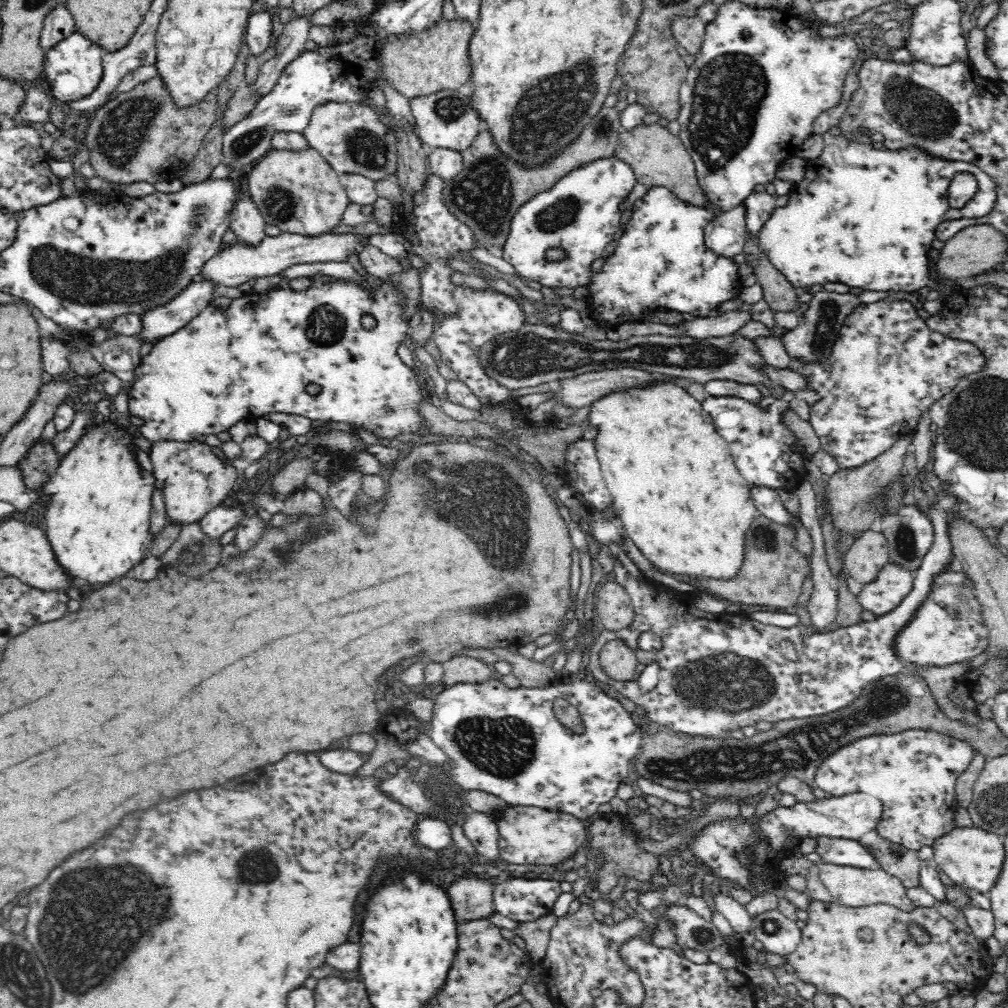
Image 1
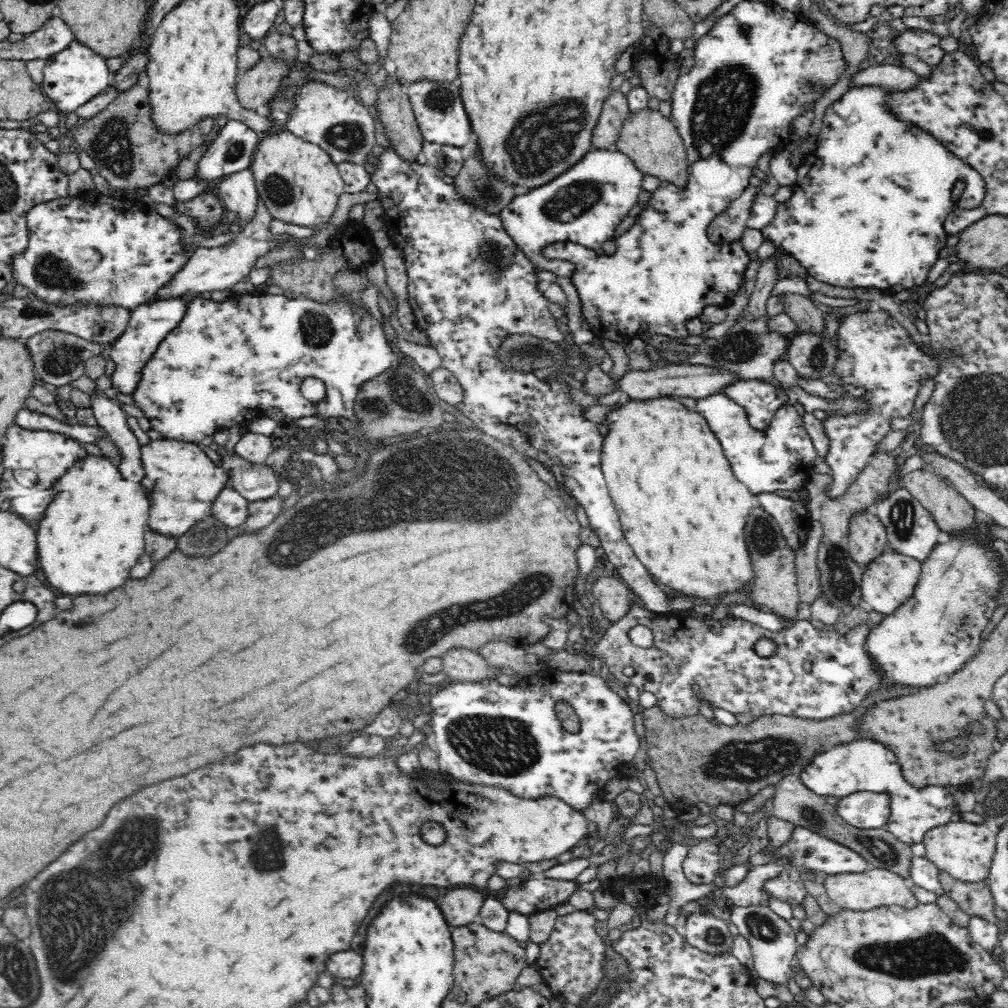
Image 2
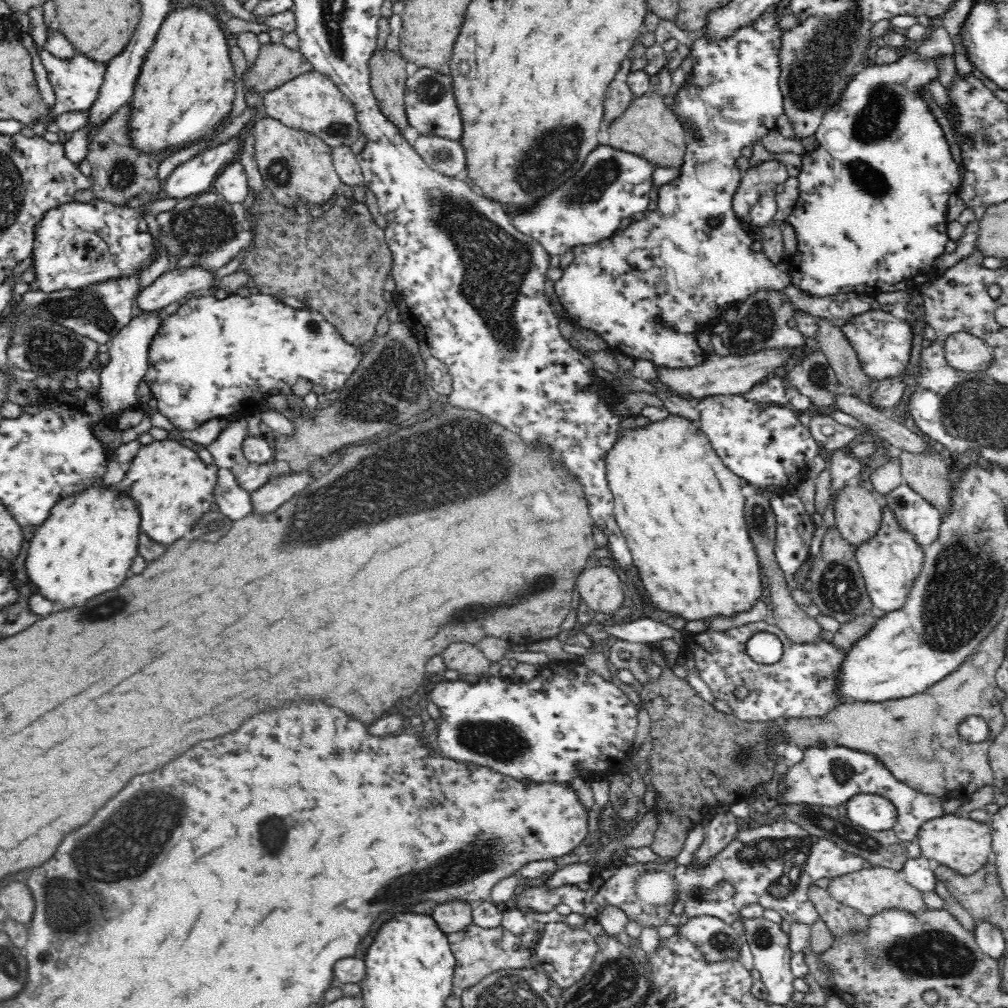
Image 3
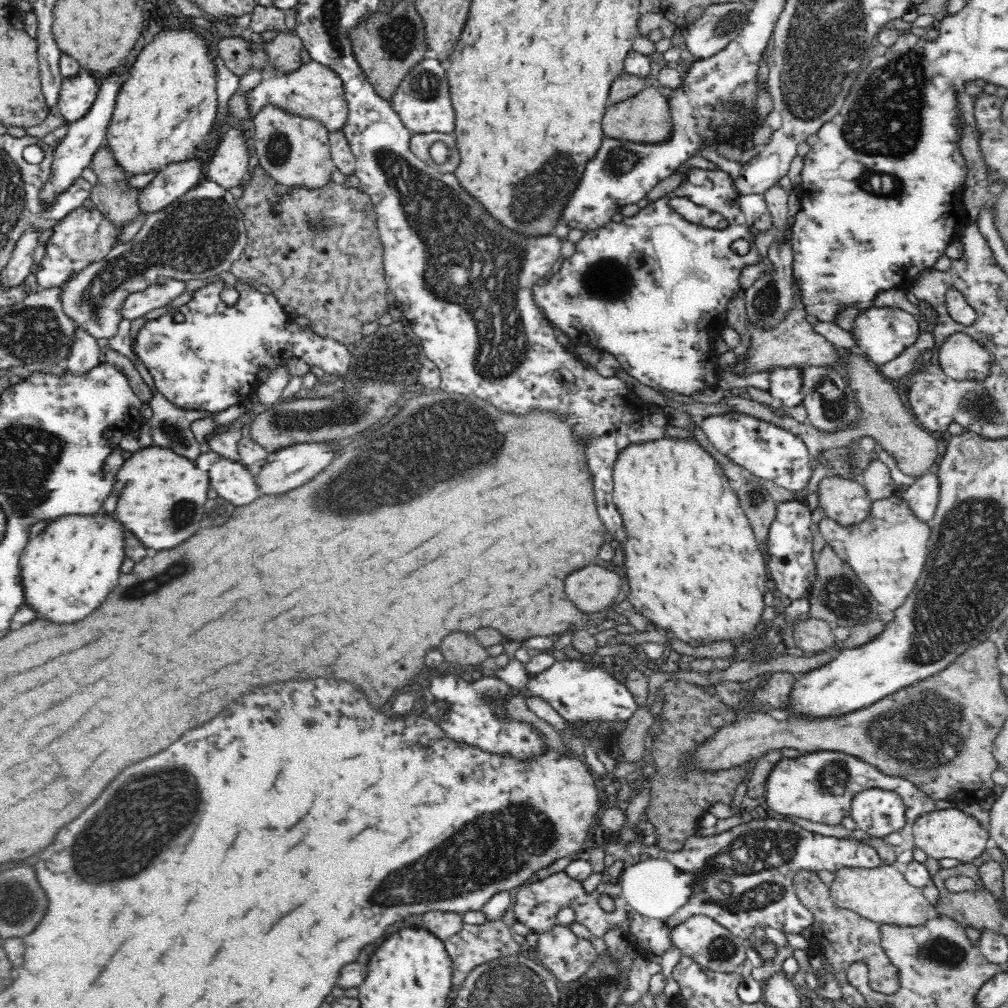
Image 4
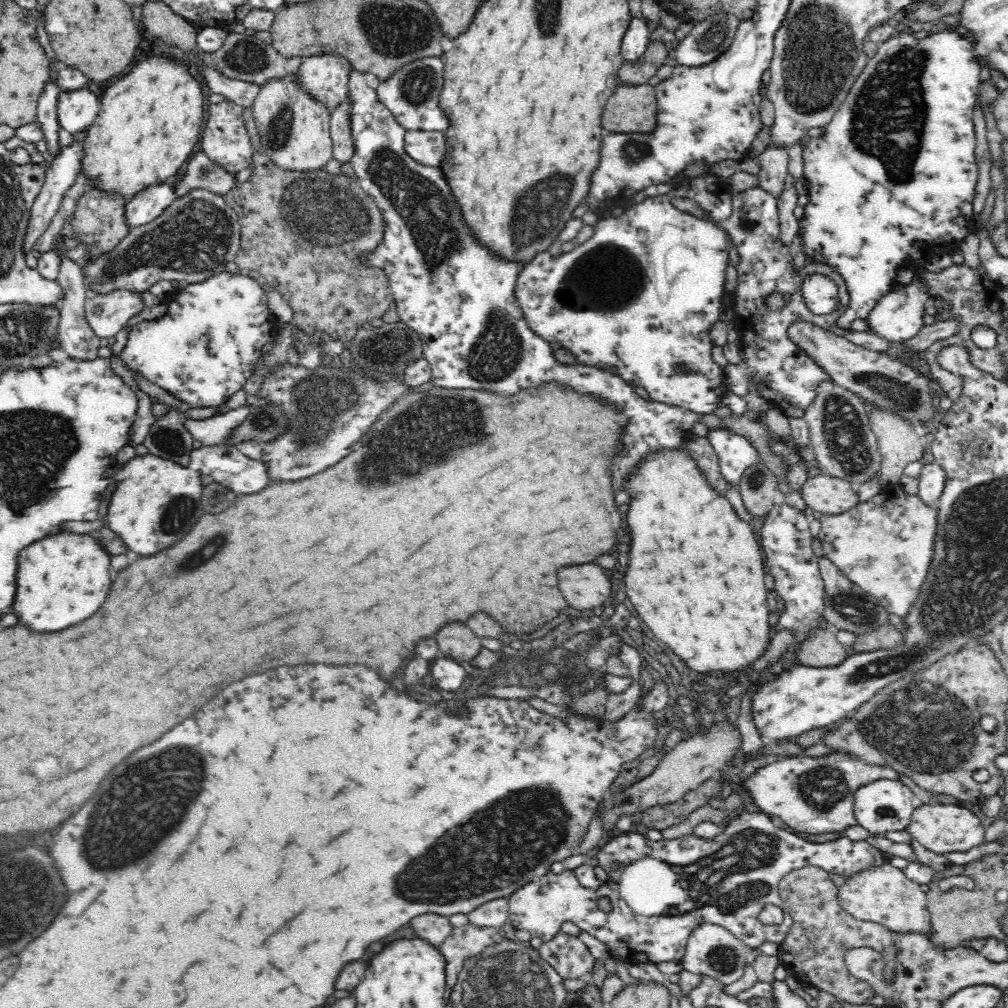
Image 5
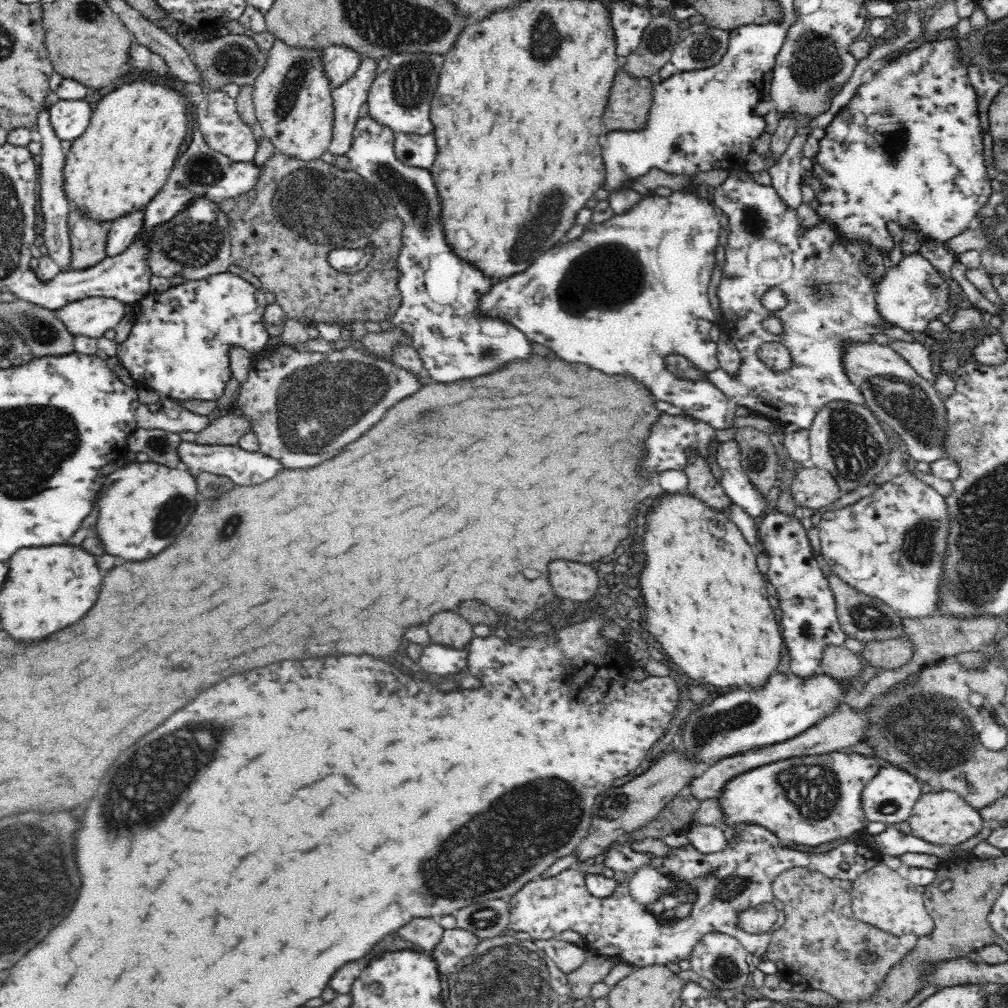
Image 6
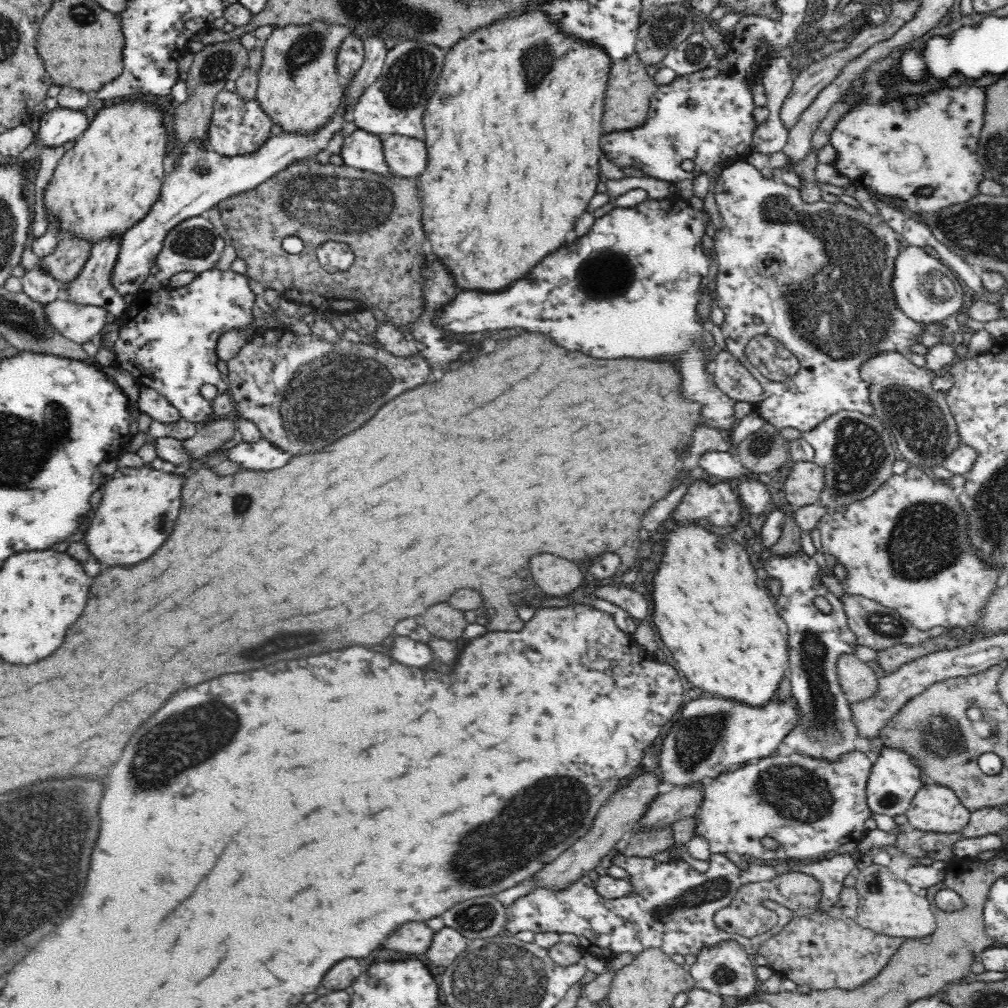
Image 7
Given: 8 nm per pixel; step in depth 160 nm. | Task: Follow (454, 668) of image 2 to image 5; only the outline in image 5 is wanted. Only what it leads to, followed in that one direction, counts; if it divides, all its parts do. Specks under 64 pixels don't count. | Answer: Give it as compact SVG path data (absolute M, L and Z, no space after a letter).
M460 622L444 624L436 634L436 642L438 642L440 652L454 657L460 663L469 663L470 659L478 654L481 639Z

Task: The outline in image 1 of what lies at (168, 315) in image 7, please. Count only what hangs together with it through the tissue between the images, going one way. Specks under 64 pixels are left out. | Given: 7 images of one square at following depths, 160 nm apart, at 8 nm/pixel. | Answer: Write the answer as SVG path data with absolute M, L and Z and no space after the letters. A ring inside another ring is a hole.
M335 279L332 282L325 281L320 287L310 286L302 291L294 291L290 288L282 289L277 286L266 294L250 292L239 298L232 299L226 310L220 310L210 303L202 312L199 312L186 326L180 328L160 339L149 353L141 358L141 362L135 370L131 389L128 392L128 413L133 419L140 422L140 432L144 439L150 441L182 441L192 442L198 436L218 435L232 428L237 422L266 417L267 414L294 414L294 416L304 416L312 421L321 420L323 423L347 423L356 424L358 428L370 432L374 437L392 440L396 436L407 433L407 438L414 435L416 430L422 428L422 419L418 417L418 406L422 402L424 395L423 388L418 382L418 376L414 369L402 361L402 357L397 353L397 348L402 340L407 340L410 335L408 321L402 316L404 312L404 302L402 294L390 279L384 280L379 288L372 288L370 292L361 289L356 282L345 279ZM372 316L376 326L374 328L364 328L362 318ZM308 383L320 386L321 394L310 396L306 393L305 386Z

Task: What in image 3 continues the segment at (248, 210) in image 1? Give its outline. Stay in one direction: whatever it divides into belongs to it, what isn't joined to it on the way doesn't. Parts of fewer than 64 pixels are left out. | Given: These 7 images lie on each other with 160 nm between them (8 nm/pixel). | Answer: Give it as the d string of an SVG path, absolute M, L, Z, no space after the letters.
M239 159L224 165L224 170L220 171L213 180L214 189L230 203L242 203L248 197L249 186L246 179L246 169Z

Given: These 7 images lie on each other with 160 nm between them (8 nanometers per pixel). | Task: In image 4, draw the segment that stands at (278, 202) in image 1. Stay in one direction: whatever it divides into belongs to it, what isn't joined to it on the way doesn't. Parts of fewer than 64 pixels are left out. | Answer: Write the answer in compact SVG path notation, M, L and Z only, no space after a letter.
M266 103L251 120L254 122L256 156L260 165L262 165L278 183L288 185L289 187L322 187L324 186L323 184L332 180L331 175L336 168L331 157L329 130L320 119L292 114L290 111L282 109L282 107L274 105L274 103Z

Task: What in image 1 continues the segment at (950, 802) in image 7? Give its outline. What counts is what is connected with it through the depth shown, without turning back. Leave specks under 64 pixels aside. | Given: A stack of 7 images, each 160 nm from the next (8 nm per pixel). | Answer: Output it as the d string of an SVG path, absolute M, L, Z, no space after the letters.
M955 826L950 832L939 836L932 843L932 862L946 873L956 885L973 889L982 894L990 892L998 878L1005 850L1001 836L978 827Z

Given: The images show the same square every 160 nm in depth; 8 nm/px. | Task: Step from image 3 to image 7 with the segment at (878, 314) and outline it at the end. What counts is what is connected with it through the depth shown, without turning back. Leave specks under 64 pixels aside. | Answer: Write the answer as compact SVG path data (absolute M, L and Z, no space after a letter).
M906 244L898 253L894 268L894 295L898 307L910 318L920 322L945 321L966 304L966 289L962 289L962 278L941 259L930 256L924 247Z

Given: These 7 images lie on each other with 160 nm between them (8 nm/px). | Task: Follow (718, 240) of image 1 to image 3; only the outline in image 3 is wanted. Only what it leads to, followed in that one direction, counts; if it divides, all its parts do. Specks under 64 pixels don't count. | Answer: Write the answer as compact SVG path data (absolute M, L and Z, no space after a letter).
M766 160L757 166L751 166L740 175L738 190L733 195L734 211L738 217L748 221L749 208L758 202L761 196L775 193L789 177L782 160Z

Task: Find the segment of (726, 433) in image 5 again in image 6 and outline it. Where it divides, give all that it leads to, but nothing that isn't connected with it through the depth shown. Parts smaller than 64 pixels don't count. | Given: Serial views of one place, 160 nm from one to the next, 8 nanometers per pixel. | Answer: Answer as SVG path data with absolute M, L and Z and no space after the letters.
M735 439L721 442L716 461L722 469L721 485L732 503L757 518L766 510L766 493L756 489L741 466L740 447Z

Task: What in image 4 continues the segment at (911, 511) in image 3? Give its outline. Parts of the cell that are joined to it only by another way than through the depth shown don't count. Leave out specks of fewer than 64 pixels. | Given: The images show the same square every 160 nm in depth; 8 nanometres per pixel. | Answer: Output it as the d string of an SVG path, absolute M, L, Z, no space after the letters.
M934 472L922 473L906 490L900 492L910 503L914 513L924 521L930 520L940 500L940 481Z

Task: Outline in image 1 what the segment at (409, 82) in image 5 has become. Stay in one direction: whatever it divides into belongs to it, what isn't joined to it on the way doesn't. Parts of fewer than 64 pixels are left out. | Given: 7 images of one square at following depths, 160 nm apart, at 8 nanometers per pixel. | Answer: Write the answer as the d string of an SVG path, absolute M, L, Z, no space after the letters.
M440 89L409 98L411 116L421 141L428 148L449 148L462 152L480 133L480 118L469 104L469 97L458 89Z

